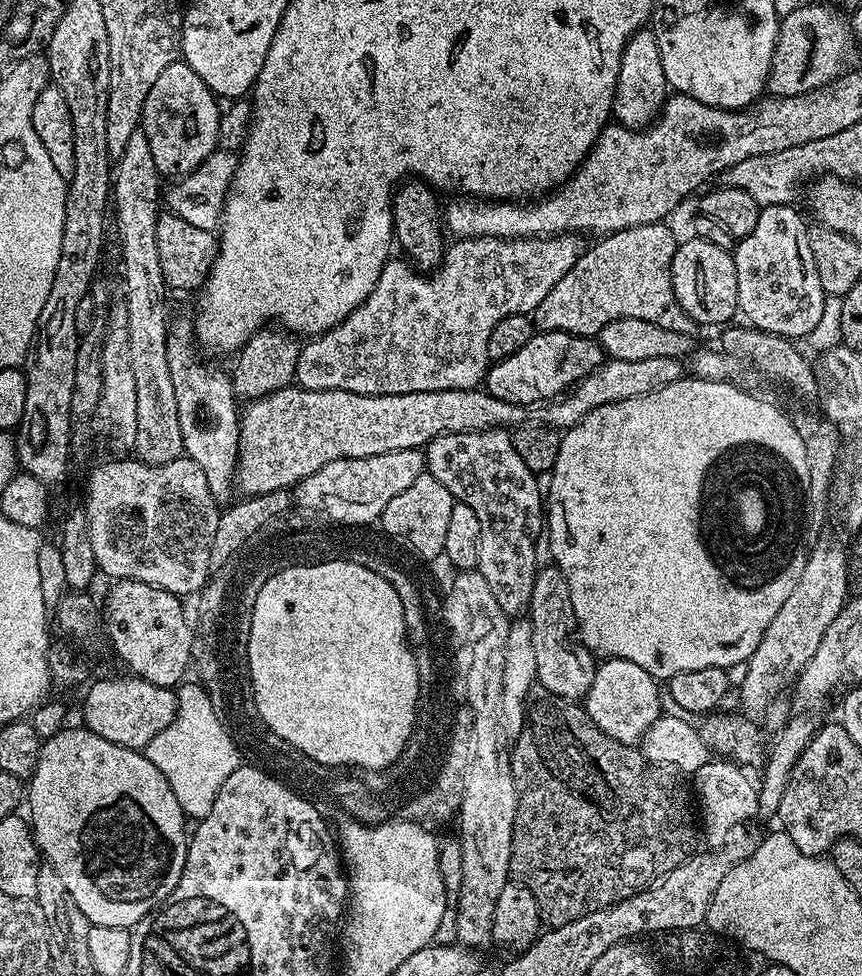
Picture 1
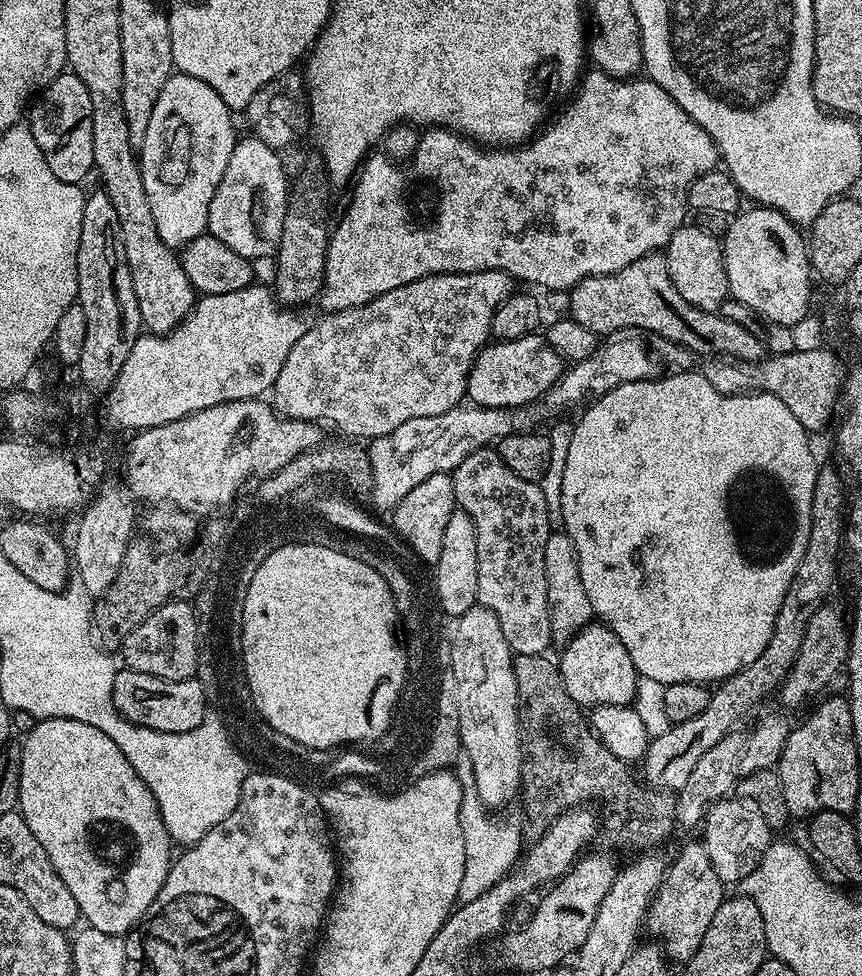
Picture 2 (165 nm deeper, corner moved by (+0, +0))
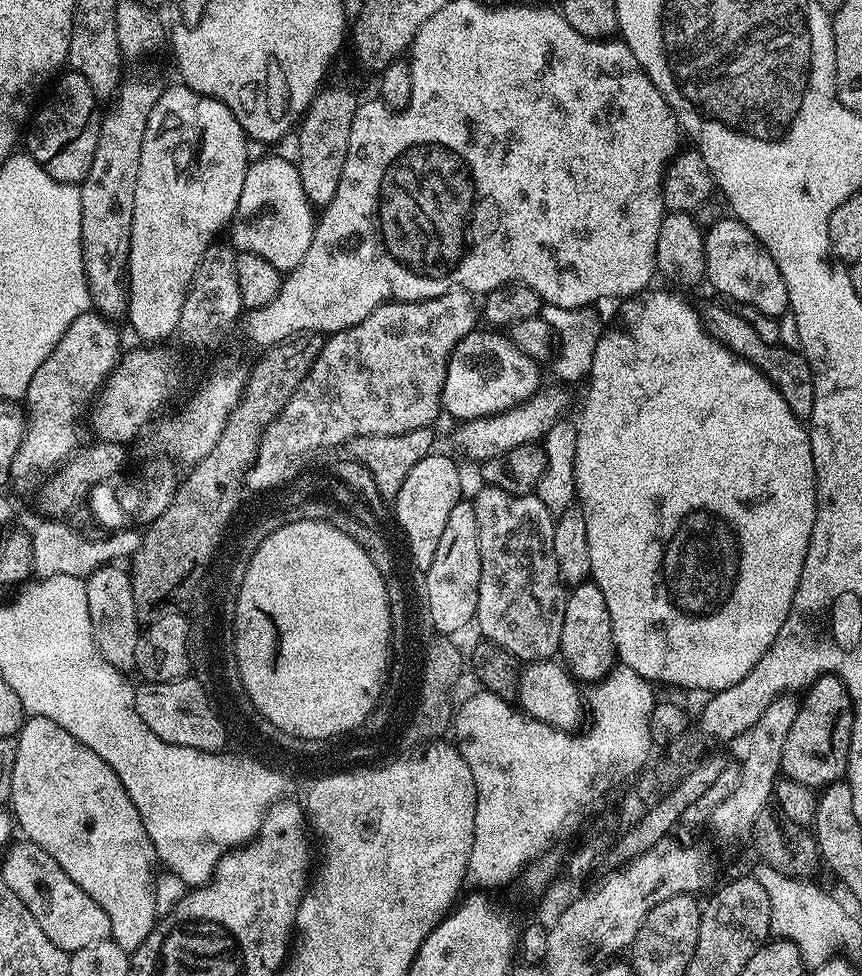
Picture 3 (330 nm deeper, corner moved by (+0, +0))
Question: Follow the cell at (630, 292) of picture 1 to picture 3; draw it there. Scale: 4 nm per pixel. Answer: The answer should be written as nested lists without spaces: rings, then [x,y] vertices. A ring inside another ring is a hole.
[[[704,304],[699,306],[698,313],[700,325],[706,329],[709,336],[747,364],[760,369],[760,373],[780,391],[782,398],[786,398],[786,406],[790,406],[790,410],[800,421],[807,421],[811,417],[814,410],[814,378],[812,368],[799,351],[783,348],[780,344],[762,342],[754,326],[750,326],[750,322],[746,322],[746,318],[739,316],[731,307],[723,308],[720,304]]]

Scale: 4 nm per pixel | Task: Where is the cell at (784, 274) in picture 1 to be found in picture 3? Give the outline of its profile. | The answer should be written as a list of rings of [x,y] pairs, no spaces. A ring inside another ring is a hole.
[[[725,218],[704,232],[704,253],[706,254],[707,283],[713,284],[724,296],[729,296],[736,304],[754,306],[762,314],[777,318],[789,311],[786,282],[774,266],[774,258],[754,238],[754,234],[741,220]]]

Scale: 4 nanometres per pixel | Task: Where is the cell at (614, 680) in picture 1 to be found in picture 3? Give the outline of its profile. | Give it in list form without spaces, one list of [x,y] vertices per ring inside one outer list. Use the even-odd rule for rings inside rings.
[[[585,582],[575,585],[568,592],[566,618],[562,618],[559,655],[568,671],[580,682],[603,680],[617,663],[610,610],[606,606],[606,598],[602,598],[602,590],[598,590],[596,584]]]

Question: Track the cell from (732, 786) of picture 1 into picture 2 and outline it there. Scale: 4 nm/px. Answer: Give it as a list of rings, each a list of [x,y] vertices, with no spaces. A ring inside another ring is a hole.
[[[727,796],[713,803],[702,822],[703,832],[702,843],[707,857],[714,872],[725,884],[738,884],[748,877],[772,843],[772,829],[762,817],[762,810],[748,796]]]

